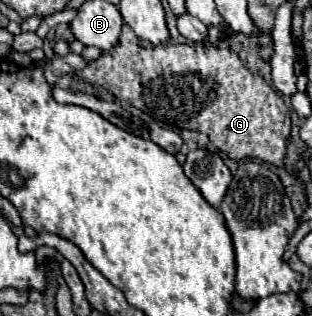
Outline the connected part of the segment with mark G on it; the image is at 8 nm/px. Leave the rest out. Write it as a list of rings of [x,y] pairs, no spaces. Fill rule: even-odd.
[[[124,25],[120,43],[100,55],[100,59],[88,63],[82,71],[76,71],[76,77],[88,81],[90,85],[100,85],[110,91],[116,99],[128,101],[136,109],[152,115],[154,119],[166,123],[172,129],[192,129],[206,133],[220,151],[224,151],[230,159],[260,159],[264,163],[272,163],[276,167],[284,167],[286,157],[286,139],[290,135],[290,113],[284,105],[282,97],[264,83],[260,75],[250,73],[238,55],[232,49],[220,49],[216,43],[226,39],[226,33],[218,27],[208,27],[208,41],[194,45],[172,45],[162,43],[156,47],[142,47],[140,39],[134,31]]]

